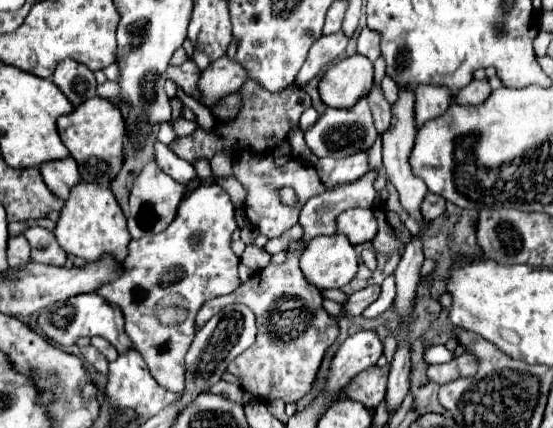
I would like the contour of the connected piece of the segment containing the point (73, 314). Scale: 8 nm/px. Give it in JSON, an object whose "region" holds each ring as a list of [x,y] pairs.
{"region":[[[79,294],[79,296],[67,298],[65,302],[55,302],[55,304],[47,306],[45,310],[39,312],[37,326],[41,328],[41,332],[47,338],[51,338],[53,342],[57,342],[61,346],[73,346],[79,338],[103,336],[105,340],[109,340],[117,348],[119,354],[123,354],[123,352],[133,348],[133,342],[129,340],[129,336],[123,330],[123,314],[121,314],[121,310],[117,306],[111,306],[109,302],[105,302],[97,294]]]}

